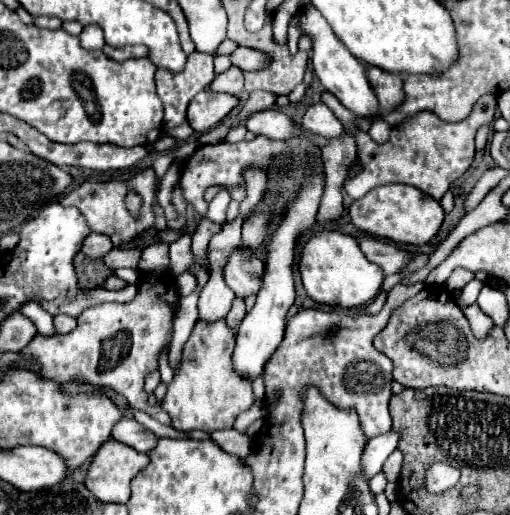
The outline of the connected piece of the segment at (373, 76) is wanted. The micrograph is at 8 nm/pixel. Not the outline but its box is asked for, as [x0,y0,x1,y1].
[366,68,404,112]

